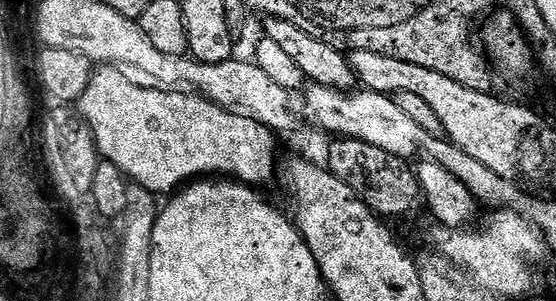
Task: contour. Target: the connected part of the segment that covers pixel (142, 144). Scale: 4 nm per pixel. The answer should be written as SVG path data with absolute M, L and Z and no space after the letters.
M120 68L97 69L84 89L82 118L90 124L101 159L113 162L135 185L146 188L151 194L163 196L171 195L185 184L205 176L231 176L253 188L263 187L263 182L271 180L276 170L276 160L272 156L274 134L264 123L237 114L235 110L199 93L179 88L157 88L152 84L140 87L139 81L131 82L127 76Z

